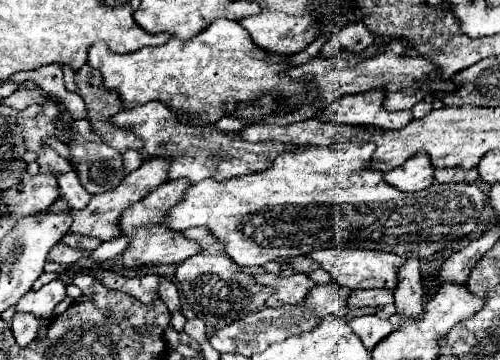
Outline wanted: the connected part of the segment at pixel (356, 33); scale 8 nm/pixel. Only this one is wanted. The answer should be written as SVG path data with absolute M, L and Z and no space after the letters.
M357 22L357 24L345 26L339 32L339 36L333 36L331 40L327 40L321 48L321 54L327 54L327 58L329 58L335 50L339 50L339 46L349 48L351 52L361 52L367 46L371 46L373 42L375 42L375 34L371 34L363 22Z

